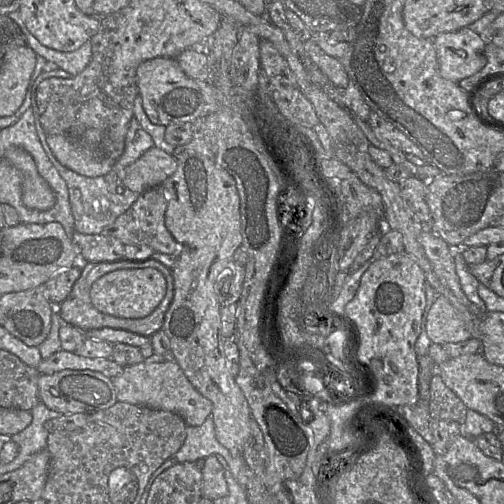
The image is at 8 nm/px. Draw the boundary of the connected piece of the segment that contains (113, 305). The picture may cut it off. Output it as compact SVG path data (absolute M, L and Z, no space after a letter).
M154 268L120 269L97 279L90 288L90 299L102 313L123 318L144 318L158 307L166 290L165 276Z

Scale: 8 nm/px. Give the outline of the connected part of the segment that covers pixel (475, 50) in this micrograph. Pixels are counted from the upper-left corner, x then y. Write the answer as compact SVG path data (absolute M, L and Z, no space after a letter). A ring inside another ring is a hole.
M469 27L436 36L433 44L440 75L458 83L479 72L487 63L484 54L487 42L486 38Z

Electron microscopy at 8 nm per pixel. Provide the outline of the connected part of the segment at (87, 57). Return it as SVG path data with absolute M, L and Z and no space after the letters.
M17 11L7 14L17 23L27 39L27 46L34 50L36 54L42 56L49 62L54 62L57 66L70 73L72 76L80 74L90 63L92 58L92 44L88 40L80 48L72 52L60 52L42 45L26 28L20 13Z

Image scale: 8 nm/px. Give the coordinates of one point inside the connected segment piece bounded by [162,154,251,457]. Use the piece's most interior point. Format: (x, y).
(203, 213)

